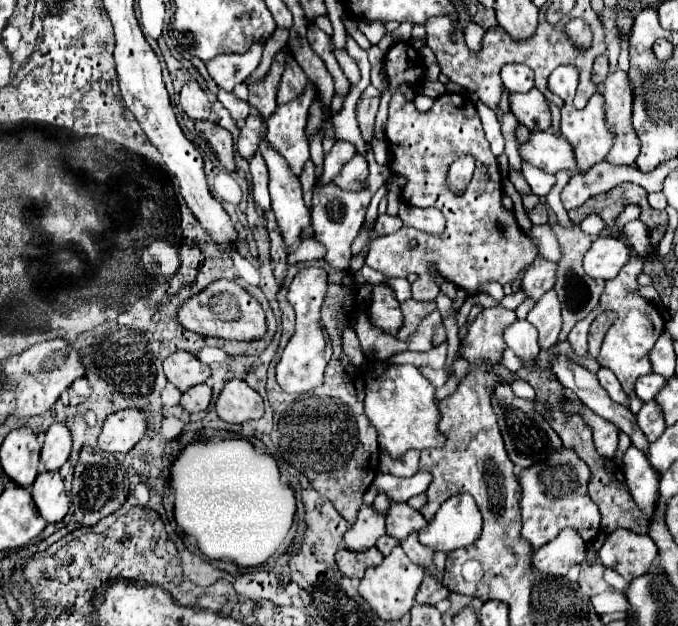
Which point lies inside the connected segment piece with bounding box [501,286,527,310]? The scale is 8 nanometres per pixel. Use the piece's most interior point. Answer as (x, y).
(518, 296)

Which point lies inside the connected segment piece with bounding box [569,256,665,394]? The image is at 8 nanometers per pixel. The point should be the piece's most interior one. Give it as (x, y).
(639, 323)

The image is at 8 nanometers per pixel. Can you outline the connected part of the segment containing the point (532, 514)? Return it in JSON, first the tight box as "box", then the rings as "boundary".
{"box":[519,446,599,550],"boundary":[[[561,446],[561,452],[553,454],[545,464],[533,464],[525,468],[519,476],[521,484],[521,516],[523,516],[523,530],[521,536],[531,542],[537,550],[549,540],[553,540],[563,528],[573,526],[581,532],[581,536],[589,542],[599,532],[599,508],[587,494],[589,484],[589,466],[571,450]]]}

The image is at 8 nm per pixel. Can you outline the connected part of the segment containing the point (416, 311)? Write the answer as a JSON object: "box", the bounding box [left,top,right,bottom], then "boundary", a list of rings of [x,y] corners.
{"box":[397,298,435,338],"boundary":[[[411,298],[411,300],[403,302],[401,308],[403,308],[403,326],[401,326],[399,334],[397,334],[397,338],[407,338],[407,336],[411,336],[417,330],[421,320],[429,312],[435,310],[435,302],[433,300],[431,302],[417,302],[417,300]]]}

